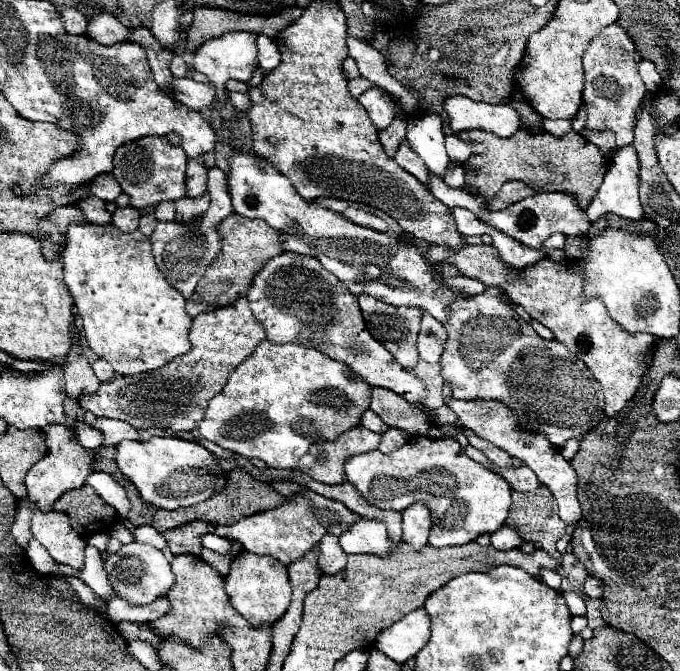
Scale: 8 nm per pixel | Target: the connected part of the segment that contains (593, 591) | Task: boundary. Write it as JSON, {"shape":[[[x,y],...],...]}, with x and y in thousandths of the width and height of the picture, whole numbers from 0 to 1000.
{"shape":[[[865,858],[862,867],[859,867],[859,885],[865,891],[885,891],[885,867],[879,867],[871,858]]]}

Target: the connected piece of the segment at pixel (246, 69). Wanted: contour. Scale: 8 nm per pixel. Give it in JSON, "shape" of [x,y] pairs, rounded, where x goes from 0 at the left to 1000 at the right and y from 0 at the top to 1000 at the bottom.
{"shape":[[[338,48],[324,57],[306,60],[297,72],[288,75],[288,104],[297,107],[316,127],[319,148],[328,154],[334,149],[332,122],[338,116],[365,122],[379,101],[379,69],[374,48]]]}

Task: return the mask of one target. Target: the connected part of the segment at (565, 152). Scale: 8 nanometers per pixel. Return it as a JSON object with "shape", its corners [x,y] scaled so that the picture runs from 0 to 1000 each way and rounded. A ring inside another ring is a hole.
{"shape":[[[697,194],[682,197],[676,203],[685,212],[709,212],[715,218],[712,230],[697,230],[688,241],[682,241],[685,274],[682,280],[694,289],[721,298],[741,271],[768,268],[779,280],[794,277],[794,286],[838,286],[850,295],[853,307],[862,310],[868,298],[876,292],[888,259],[897,247],[897,235],[882,227],[876,215],[862,209],[856,200],[838,194],[829,203],[818,206],[812,200],[779,203],[776,197],[759,197],[750,206],[735,206],[721,197]]]}

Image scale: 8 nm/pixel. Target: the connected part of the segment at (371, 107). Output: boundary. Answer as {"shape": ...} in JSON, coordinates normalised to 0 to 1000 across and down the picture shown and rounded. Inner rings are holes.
{"shape":[[[562,131],[538,134],[526,151],[541,167],[544,177],[554,192],[568,192],[582,174],[582,158],[576,146]]]}

